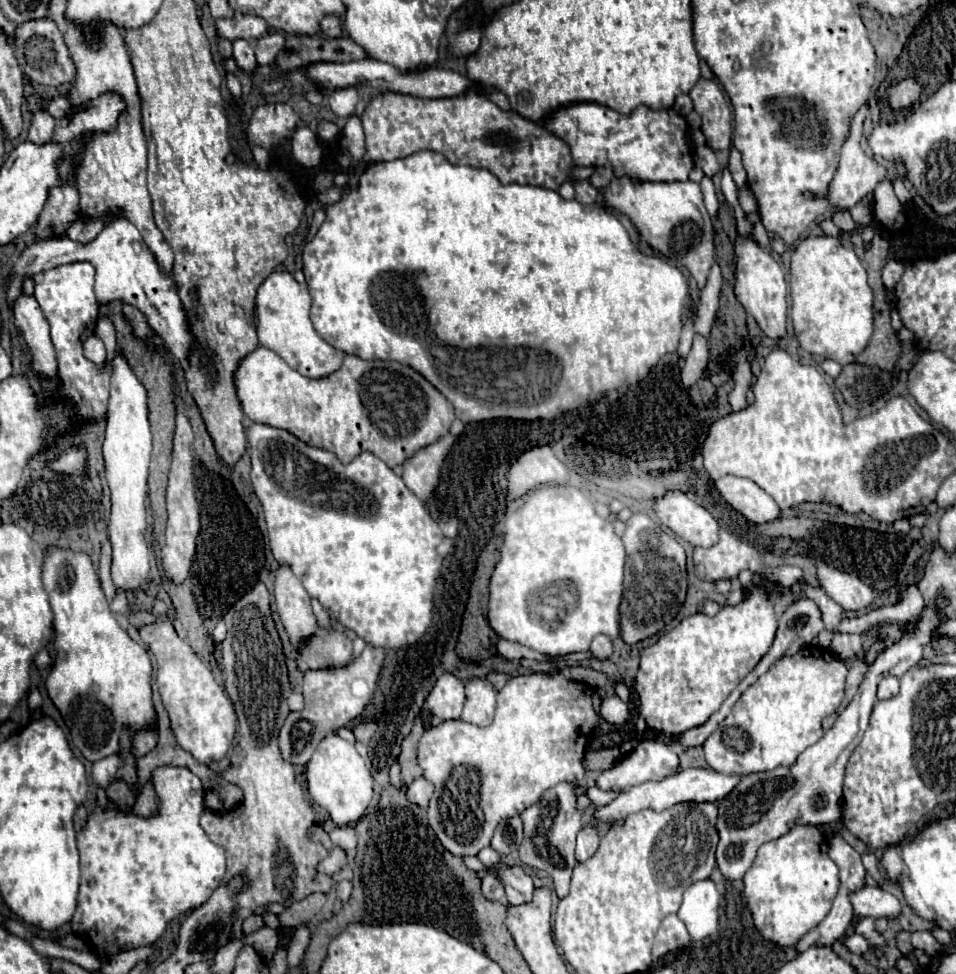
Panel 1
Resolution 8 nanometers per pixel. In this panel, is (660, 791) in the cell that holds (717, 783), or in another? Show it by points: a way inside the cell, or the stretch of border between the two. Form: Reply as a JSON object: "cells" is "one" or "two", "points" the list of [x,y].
{"cells":"one","points":[[702,782]]}

